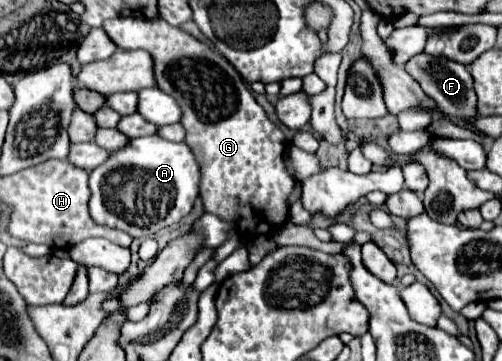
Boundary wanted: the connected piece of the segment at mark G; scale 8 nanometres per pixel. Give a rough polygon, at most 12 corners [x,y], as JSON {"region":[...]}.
{"region":[[160,17],[106,19],[182,109],[206,213],[288,219],[286,139],[206,43]]}

